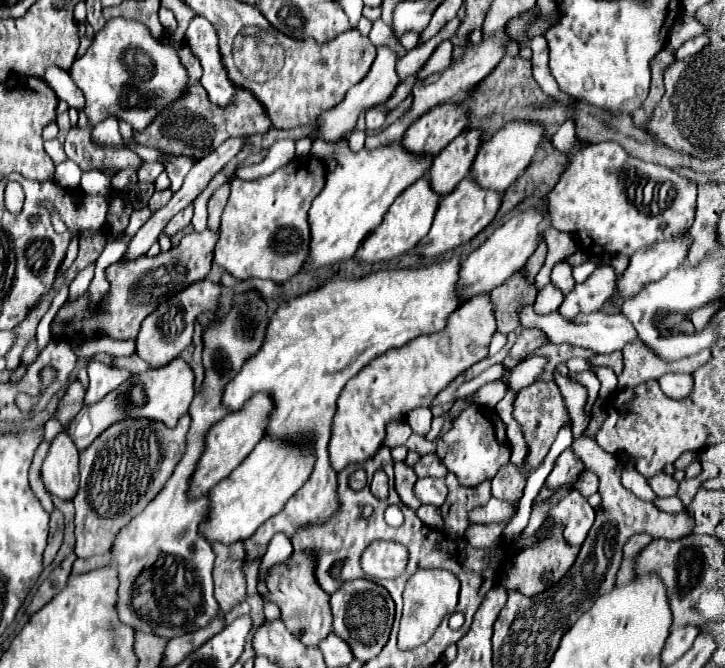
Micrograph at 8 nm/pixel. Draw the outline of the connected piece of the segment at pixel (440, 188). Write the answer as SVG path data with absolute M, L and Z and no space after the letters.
M470 128L456 136L442 152L436 154L434 164L430 168L430 182L440 196L450 194L456 188L456 184L466 178L480 144L482 132Z

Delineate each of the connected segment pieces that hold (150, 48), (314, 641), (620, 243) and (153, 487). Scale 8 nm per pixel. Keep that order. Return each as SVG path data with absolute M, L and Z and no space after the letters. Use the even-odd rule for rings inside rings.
M124 18L106 22L86 54L72 64L70 76L86 98L84 112L92 124L112 114L136 130L144 130L156 118L156 108L166 108L178 100L188 86L188 72L180 64L176 48L154 40L144 24Z
M294 552L282 564L276 564L266 574L268 594L262 598L274 602L282 612L282 622L290 630L294 638L298 638L304 646L318 646L332 632L332 612L330 612L330 594L326 594L320 584L316 584L316 564L312 564L312 556L304 556L304 552Z
M566 120L556 130L556 134L552 136L552 144L560 152L566 152L572 156L572 162L568 164L568 168L560 176L560 182L548 194L548 204L550 204L550 212L552 212L552 218L550 218L552 226L560 232L576 234L580 240L580 246L584 250L588 250L590 254L626 254L626 256L632 256L636 250L650 246L654 242L660 242L660 240L674 238L692 226L694 212L696 212L696 184L694 182L678 176L676 172L672 172L664 166L648 164L648 162L642 162L640 158L630 156L616 142L588 144L582 148L580 140L576 136L576 128L572 126L572 120ZM628 170L630 170L630 176L636 176L632 182L636 186L636 204L630 202L628 194L626 194L628 186L632 188L632 184L626 184Z
M188 414L182 416L174 428L156 420L128 418L106 428L92 446L80 452L80 488L72 500L76 508L74 554L78 558L106 554L112 548L116 532L128 526L132 516L140 514L148 502L154 500L182 458L188 428Z

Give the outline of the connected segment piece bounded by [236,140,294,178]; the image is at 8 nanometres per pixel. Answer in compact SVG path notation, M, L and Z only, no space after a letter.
M278 140L274 146L270 146L262 162L238 168L236 176L238 178L258 178L264 174L272 174L280 166L288 164L292 158L294 158L294 140Z

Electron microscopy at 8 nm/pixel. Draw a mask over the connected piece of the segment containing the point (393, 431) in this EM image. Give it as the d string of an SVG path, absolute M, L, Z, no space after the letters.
M406 418L401 421L392 421L386 427L386 436L383 445L390 448L405 445L412 433L413 431Z

